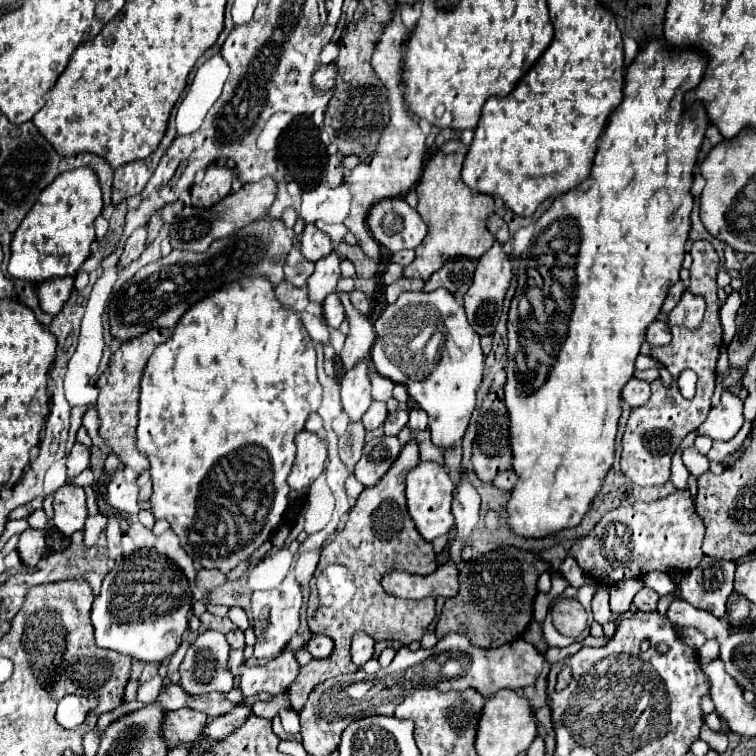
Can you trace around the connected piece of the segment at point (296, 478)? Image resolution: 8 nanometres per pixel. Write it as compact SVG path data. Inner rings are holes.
M301 431L295 437L295 445L297 445L297 457L287 483L291 489L301 491L307 489L325 471L327 445L323 439L319 439L315 433L309 431Z

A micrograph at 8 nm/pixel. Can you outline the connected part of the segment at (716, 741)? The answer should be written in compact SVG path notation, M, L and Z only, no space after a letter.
M707 725L701 727L701 739L707 741L709 747L715 749L715 751L719 751L719 753L723 753L727 749L727 735L721 733L721 731L713 731Z

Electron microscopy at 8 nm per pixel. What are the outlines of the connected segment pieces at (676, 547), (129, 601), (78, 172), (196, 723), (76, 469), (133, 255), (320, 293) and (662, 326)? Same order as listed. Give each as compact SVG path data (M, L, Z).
M679 489L659 501L633 503L605 513L587 537L577 539L571 553L579 567L597 583L611 585L621 579L641 577L649 571L667 573L671 569L695 569L703 559L703 537L705 527L695 515L691 493L689 489Z
M155 549L127 553L115 561L93 601L91 623L95 629L95 643L129 655L135 661L161 663L179 649L181 637L189 627L187 615L191 603L189 581L173 561L159 555Z
M77 167L61 173L55 183L41 191L37 203L17 227L11 241L11 259L7 265L9 275L33 283L41 283L51 277L73 277L89 257L89 245L95 241L93 221L101 211L101 187L97 173L91 167Z
M189 707L179 711L169 711L165 719L165 737L171 743L171 749L177 743L193 741L197 743L201 729L207 725L207 715L201 711L193 711Z
M75 441L73 449L71 449L69 457L67 457L67 477L73 479L73 477L79 475L87 465L89 465L89 449L87 449L83 443Z
M139 227L131 233L131 237L125 241L125 251L119 259L119 267L125 267L127 263L135 261L143 249L145 249L145 241L147 241L147 227Z
M331 251L329 255L321 257L317 263L315 263L315 271L313 275L307 279L307 291L309 291L309 299L311 301L317 301L319 305L323 303L323 299L335 291L337 287L337 281L341 277L339 273L339 253Z
M653 321L653 323L647 327L647 335L645 335L645 339L647 339L651 345L667 345L669 339L671 339L669 323Z

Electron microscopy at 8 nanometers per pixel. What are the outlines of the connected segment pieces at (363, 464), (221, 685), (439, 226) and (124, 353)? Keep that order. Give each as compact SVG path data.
M377 437L367 441L363 447L363 455L355 465L353 475L365 487L375 485L389 469L389 465L395 461L399 451L401 451L401 443L397 437Z
M219 631L201 633L187 649L187 655L179 667L179 673L181 673L179 685L183 687L183 691L191 697L205 695L211 691L219 691L219 693L231 691L233 689L233 673L229 669L229 651L231 651L231 647L223 633L219 633Z
M459 139L445 141L425 165L425 171L415 187L419 195L417 213L425 219L429 231L417 247L415 261L403 269L403 275L409 279L421 277L427 281L445 261L453 257L479 259L495 243L495 235L487 229L487 219L491 213L495 213L493 197L469 189L461 179L461 165L467 149L469 147Z
M149 331L137 339L133 339L133 343L125 343L121 345L109 359L109 377L107 383L99 389L99 399L97 399L97 411L99 411L99 437L103 439L105 447L115 453L121 461L123 467L137 471L137 475L141 475L143 471L149 469L149 461L145 459L145 455L141 455L135 447L135 427L137 427L137 409L139 409L139 381L141 381L141 373L145 369L147 359L151 357L153 349L161 343L165 343L169 339L171 331Z

